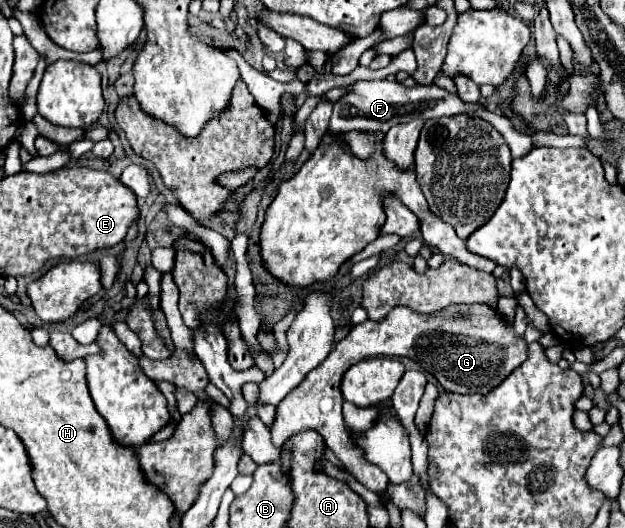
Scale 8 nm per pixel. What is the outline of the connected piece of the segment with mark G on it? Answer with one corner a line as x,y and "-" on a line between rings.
451,305
433,315
421,315
409,307
395,307
379,323
365,323
367,311
355,307
351,311
353,329
335,345
331,355
311,371
305,381
277,405
277,417
271,427
271,437
277,447
281,447
293,433
315,429
321,433
325,445
337,455
341,465
355,475
367,489
381,493
389,479
377,467
363,459
363,451
355,447
349,431
343,427
341,415
341,377
345,371
367,357
409,357
423,365
445,391
475,395
489,393
495,389
513,369
517,369
527,359
527,343
523,337
517,337
513,327
509,327
497,311
487,305

